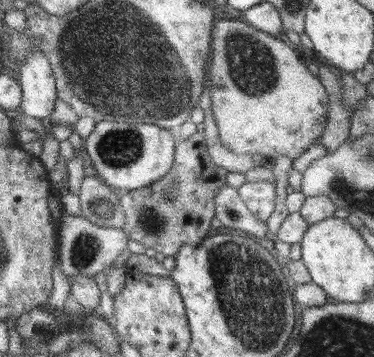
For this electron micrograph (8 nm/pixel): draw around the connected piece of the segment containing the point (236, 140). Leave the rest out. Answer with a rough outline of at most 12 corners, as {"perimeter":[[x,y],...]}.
{"perimeter":[[212,27],[211,108],[237,155],[297,159],[329,96],[280,38]]}

